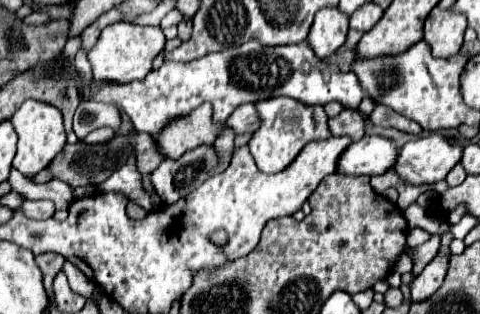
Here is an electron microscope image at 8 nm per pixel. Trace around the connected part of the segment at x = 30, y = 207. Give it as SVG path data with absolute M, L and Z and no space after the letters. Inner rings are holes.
M38 199L38 201L24 201L22 207L24 215L28 219L48 219L54 215L54 203L52 201L46 201L46 199Z

